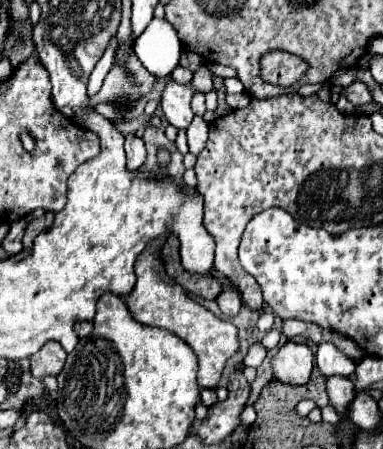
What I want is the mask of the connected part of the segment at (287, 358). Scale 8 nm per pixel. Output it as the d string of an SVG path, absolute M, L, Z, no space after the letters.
M287 342L273 358L273 376L283 384L307 384L313 370L313 352L307 344Z

